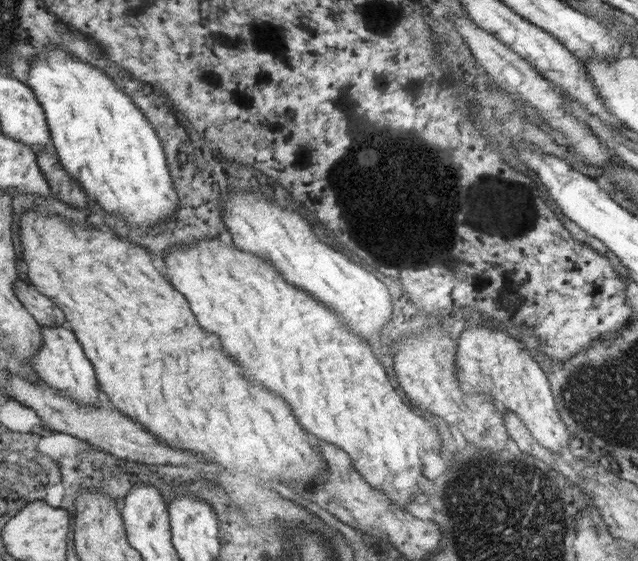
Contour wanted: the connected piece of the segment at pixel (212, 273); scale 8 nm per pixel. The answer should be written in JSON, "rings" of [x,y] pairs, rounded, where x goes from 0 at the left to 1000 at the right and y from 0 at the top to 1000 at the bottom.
{"rings":[[[317,424],[266,442],[257,460],[257,476],[270,508],[276,508],[295,537],[301,537],[307,565],[313,565],[313,572],[320,572],[320,579],[326,579],[326,586],[351,608],[364,636],[376,636],[376,651],[389,661],[382,665],[386,674],[408,679],[414,692],[451,708],[451,715],[458,715],[458,729],[467,733],[464,743],[476,750],[476,765],[505,786],[520,786],[545,806],[545,813],[552,811],[552,827],[583,870],[605,881],[614,898],[636,906],[643,882],[652,884],[646,868],[661,850],[658,800],[690,804],[690,783],[683,761],[646,725],[639,729],[618,701],[605,658],[592,647],[574,604],[552,594],[539,567],[517,554],[509,540],[447,501],[426,467],[357,437],[345,424]]]}

